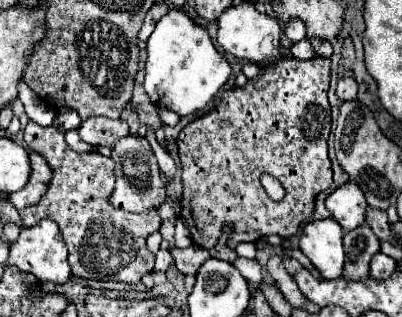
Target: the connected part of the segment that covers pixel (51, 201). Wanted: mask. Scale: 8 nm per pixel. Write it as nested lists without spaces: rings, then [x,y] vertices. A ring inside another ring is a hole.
[[[29,121],[23,131],[23,139],[29,149],[43,155],[45,161],[53,167],[53,179],[43,199],[19,211],[23,227],[37,225],[41,221],[41,209],[45,209],[45,217],[53,219],[59,225],[61,235],[67,243],[69,265],[73,275],[99,281],[137,283],[147,271],[151,271],[155,255],[147,251],[145,239],[149,233],[159,231],[161,217],[153,209],[135,215],[121,209],[113,209],[107,203],[107,197],[111,195],[115,185],[113,159],[107,159],[97,151],[75,153],[67,147],[63,131],[53,125],[41,127],[35,121]]]

